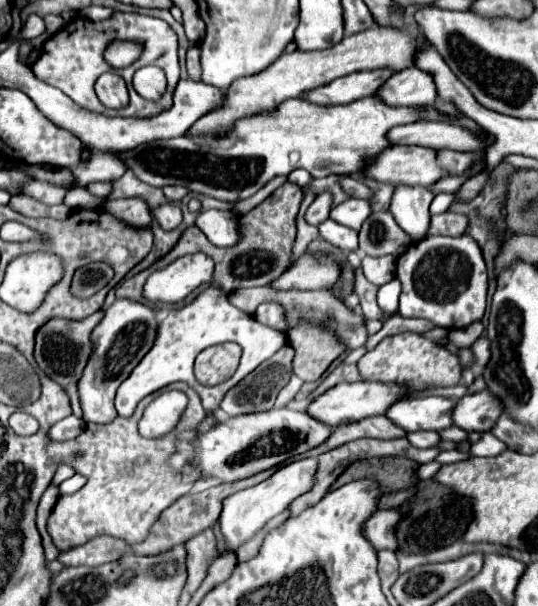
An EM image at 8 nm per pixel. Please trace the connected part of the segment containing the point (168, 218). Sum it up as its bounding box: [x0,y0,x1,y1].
[152,203,182,231]

